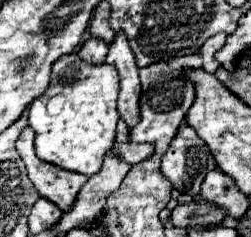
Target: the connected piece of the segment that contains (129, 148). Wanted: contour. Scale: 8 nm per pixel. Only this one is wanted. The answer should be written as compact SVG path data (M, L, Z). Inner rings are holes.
M135 142L117 144L117 152L119 152L119 154L125 158L125 162L129 162L129 164L139 164L139 162L151 158L151 156L153 156L153 150L155 150L155 146L153 146L153 144L147 144L147 142L143 142L143 144L135 144Z

